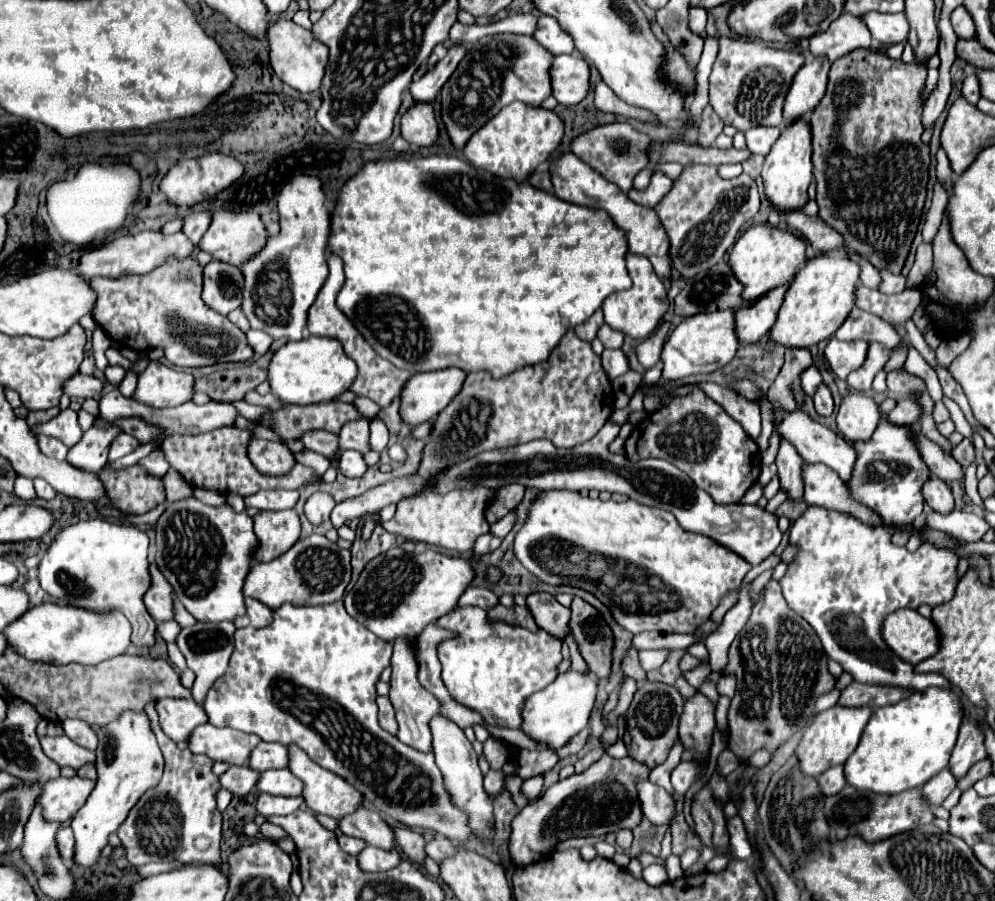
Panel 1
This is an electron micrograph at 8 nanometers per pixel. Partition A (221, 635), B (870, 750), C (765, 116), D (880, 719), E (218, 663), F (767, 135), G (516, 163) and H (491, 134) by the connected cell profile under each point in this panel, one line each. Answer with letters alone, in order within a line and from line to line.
A E
B D
C
F
G H

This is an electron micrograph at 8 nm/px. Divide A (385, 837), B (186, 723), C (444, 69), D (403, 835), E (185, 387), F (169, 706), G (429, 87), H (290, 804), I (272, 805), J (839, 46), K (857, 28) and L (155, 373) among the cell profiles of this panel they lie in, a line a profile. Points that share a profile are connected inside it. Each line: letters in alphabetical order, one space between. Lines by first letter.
A
B F
C G
D
E L
H I
J K

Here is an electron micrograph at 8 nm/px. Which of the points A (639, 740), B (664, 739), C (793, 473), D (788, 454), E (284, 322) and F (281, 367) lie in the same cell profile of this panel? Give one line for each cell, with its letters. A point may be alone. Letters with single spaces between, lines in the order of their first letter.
A B
C D
E
F

